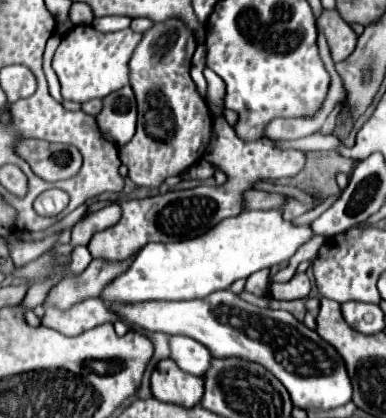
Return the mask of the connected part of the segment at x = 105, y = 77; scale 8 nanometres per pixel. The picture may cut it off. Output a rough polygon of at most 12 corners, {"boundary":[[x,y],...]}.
{"boundary":[[76,25],[52,63],[62,97],[84,103],[128,85],[140,35]]}

